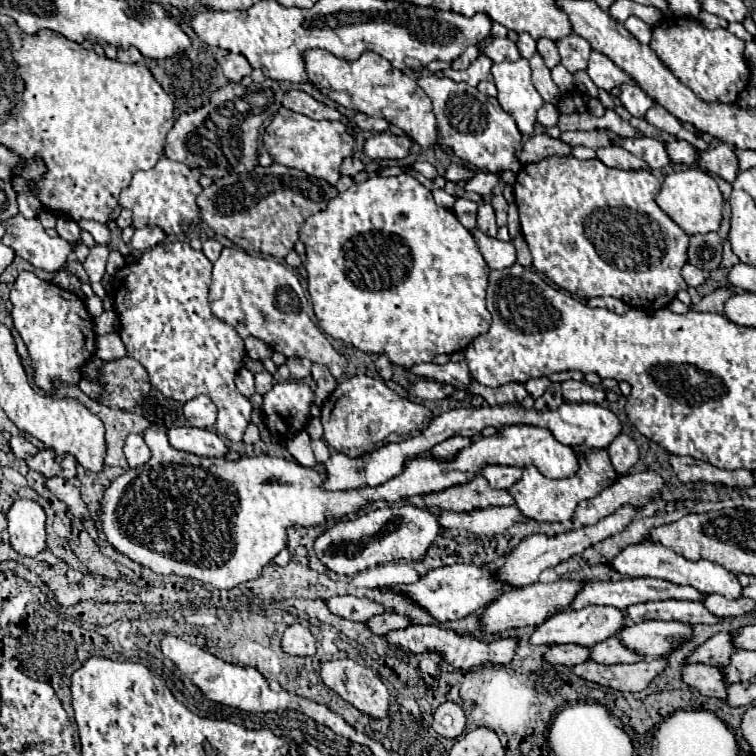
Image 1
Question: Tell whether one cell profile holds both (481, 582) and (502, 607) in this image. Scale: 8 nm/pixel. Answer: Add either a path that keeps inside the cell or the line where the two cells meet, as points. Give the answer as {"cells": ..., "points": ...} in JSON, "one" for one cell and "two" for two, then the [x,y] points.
{"cells":"two","points":[[480,614],[495,602],[497,598],[500,598],[500,595],[505,594],[507,590],[511,590],[512,587]]}

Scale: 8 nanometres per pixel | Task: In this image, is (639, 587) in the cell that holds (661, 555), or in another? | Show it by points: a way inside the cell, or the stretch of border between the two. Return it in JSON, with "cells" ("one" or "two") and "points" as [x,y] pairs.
{"cells":"two","points":[[624,577],[658,578],[681,586],[693,586],[693,588],[708,595]]}

